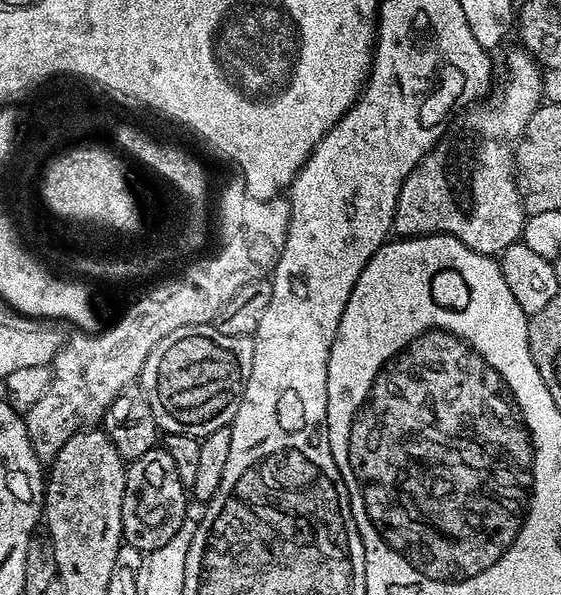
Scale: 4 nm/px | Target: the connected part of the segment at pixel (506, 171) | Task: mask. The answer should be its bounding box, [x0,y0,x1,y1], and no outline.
[393,46,545,257]

